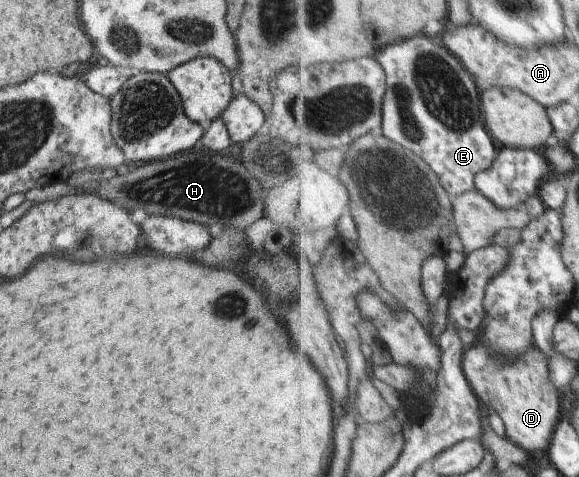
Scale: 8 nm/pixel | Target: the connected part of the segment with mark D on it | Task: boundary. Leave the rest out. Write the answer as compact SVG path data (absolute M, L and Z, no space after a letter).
M534 342L527 354L514 358L514 364L502 364L488 346L478 344L467 349L463 369L482 404L490 406L502 418L509 441L528 452L540 452L551 445L562 420L562 396L552 382L550 356Z

